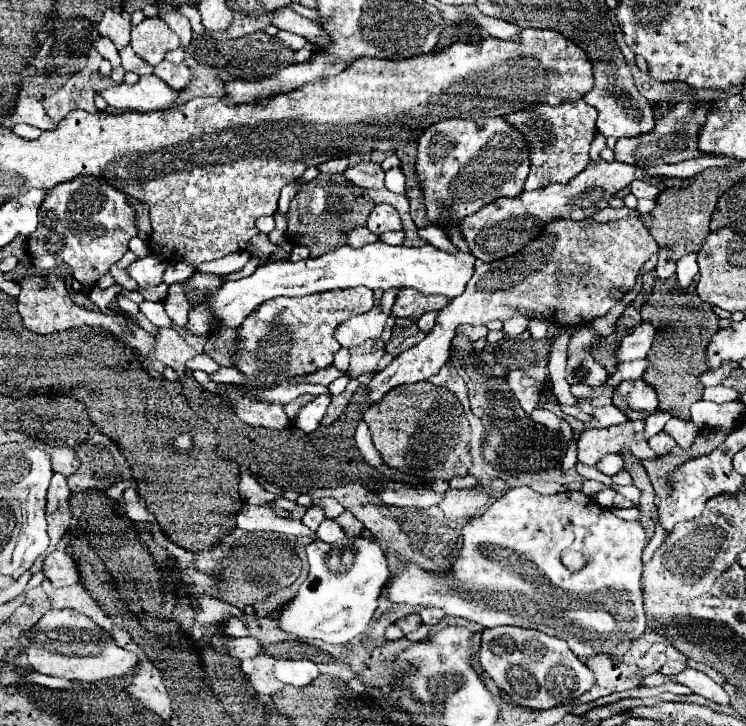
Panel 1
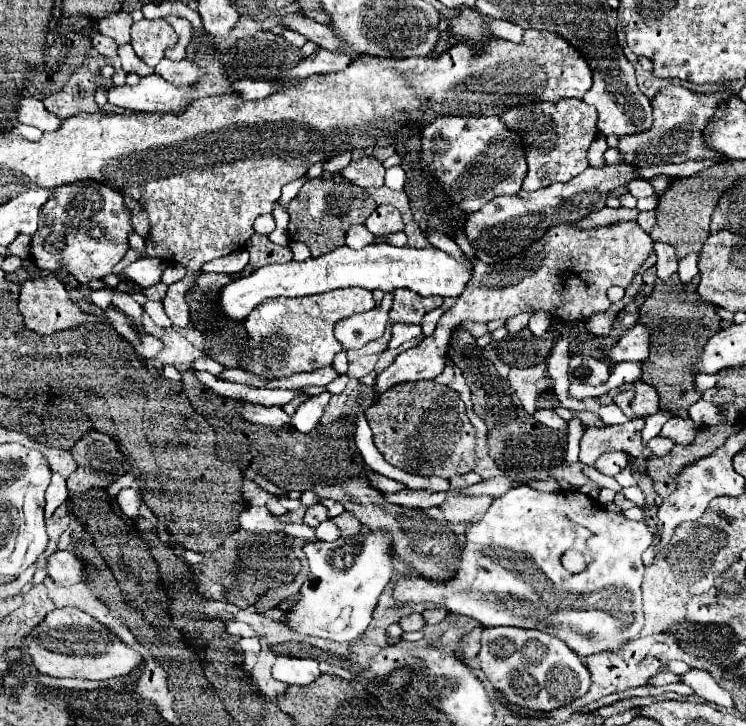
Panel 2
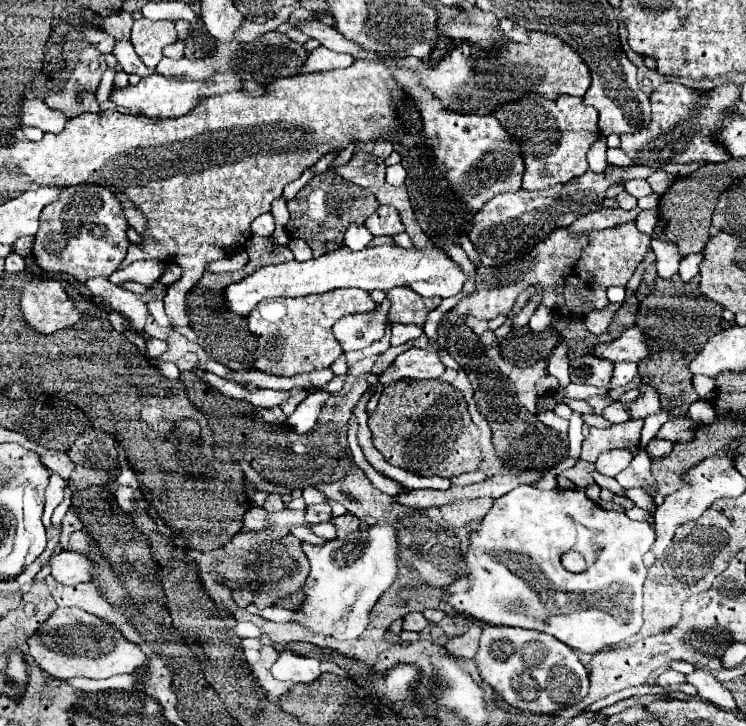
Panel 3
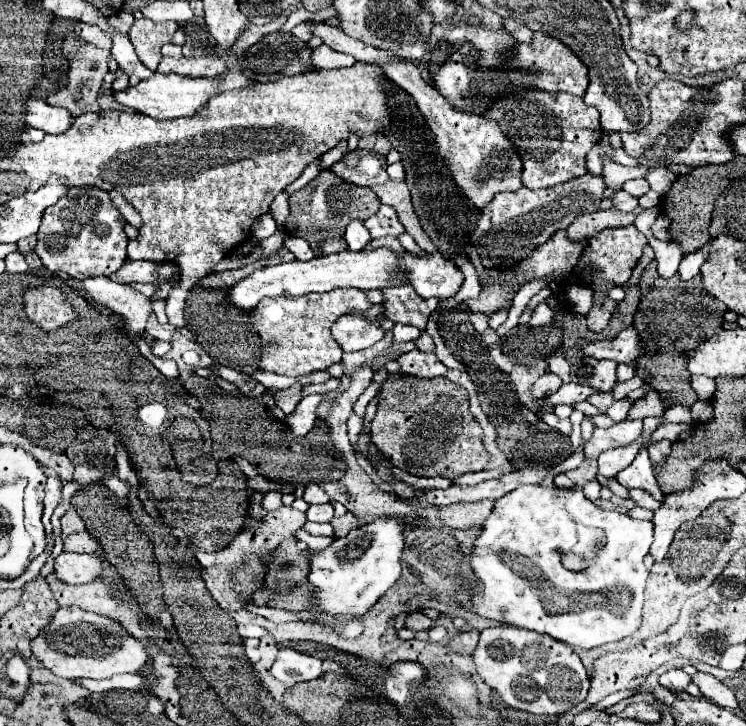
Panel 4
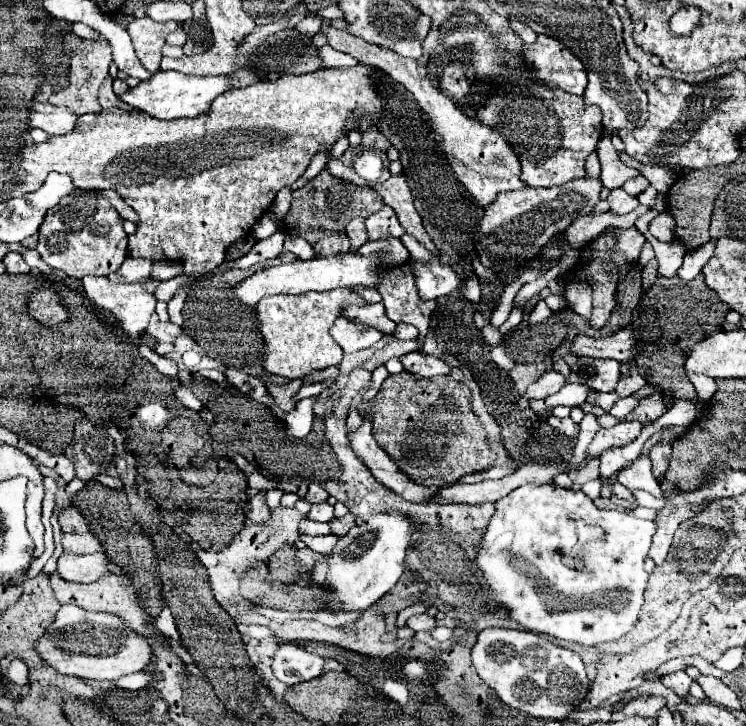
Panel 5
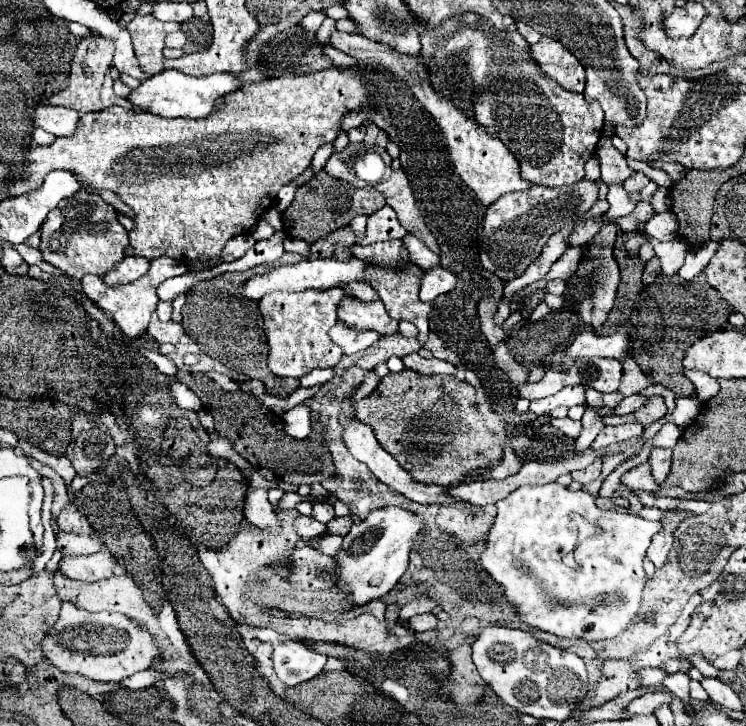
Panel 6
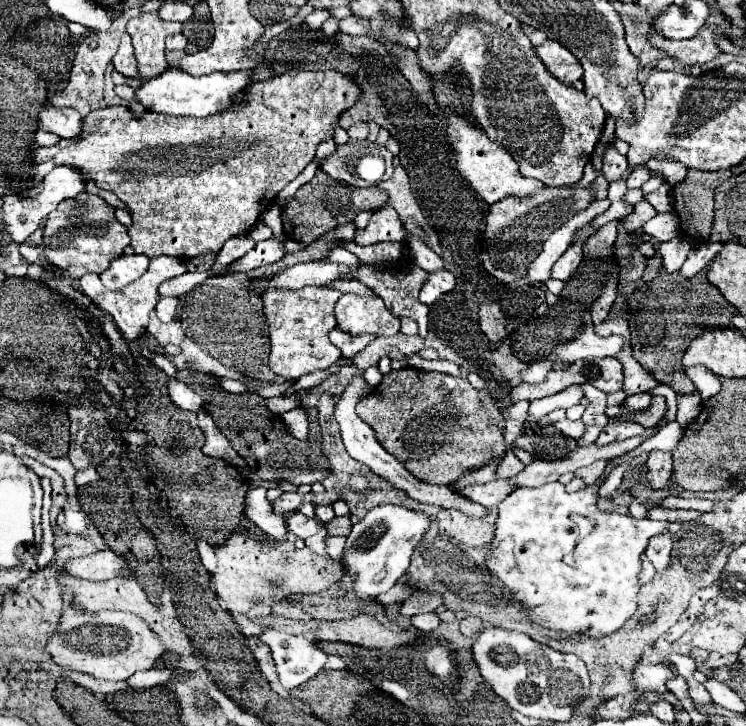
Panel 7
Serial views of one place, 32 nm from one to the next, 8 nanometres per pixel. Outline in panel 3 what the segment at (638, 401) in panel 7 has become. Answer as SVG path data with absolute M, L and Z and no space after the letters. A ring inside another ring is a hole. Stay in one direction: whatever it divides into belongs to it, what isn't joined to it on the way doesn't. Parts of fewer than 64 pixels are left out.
M614 400L604 412L602 412L604 418L608 418L612 424L618 424L618 422L626 422L628 420L628 412L626 412L626 406L618 400Z

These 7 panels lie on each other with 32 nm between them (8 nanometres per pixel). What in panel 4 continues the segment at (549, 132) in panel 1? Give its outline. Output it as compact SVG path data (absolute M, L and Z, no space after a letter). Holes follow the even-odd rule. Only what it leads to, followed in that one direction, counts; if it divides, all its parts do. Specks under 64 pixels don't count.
M538 88L514 90L504 98L496 98L482 116L496 120L500 130L508 134L508 140L516 144L524 168L522 182L526 188L548 188L584 176L586 154L604 134L600 132L600 112L594 106L586 106L580 96L540 92Z

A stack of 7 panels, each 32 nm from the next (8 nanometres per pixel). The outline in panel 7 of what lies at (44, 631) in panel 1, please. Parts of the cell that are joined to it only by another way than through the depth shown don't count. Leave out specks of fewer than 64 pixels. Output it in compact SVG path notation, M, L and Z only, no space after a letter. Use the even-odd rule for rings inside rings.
M64 604L62 610L62 622L58 626L58 632L48 640L48 652L52 654L54 662L72 670L80 670L86 674L92 674L102 680L128 680L138 670L150 670L154 668L156 660L166 652L166 646L160 642L158 634L152 632L146 620L142 620L136 614L130 612L76 612L68 604Z

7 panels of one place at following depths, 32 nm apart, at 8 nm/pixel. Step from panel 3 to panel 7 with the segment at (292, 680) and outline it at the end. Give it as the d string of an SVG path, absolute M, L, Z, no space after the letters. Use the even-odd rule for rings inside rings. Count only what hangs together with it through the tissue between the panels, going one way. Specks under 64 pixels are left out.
M266 630L262 632L262 640L270 646L274 654L276 672L288 692L302 686L308 678L316 676L328 658L328 654L318 646L318 632L292 636L284 632Z

